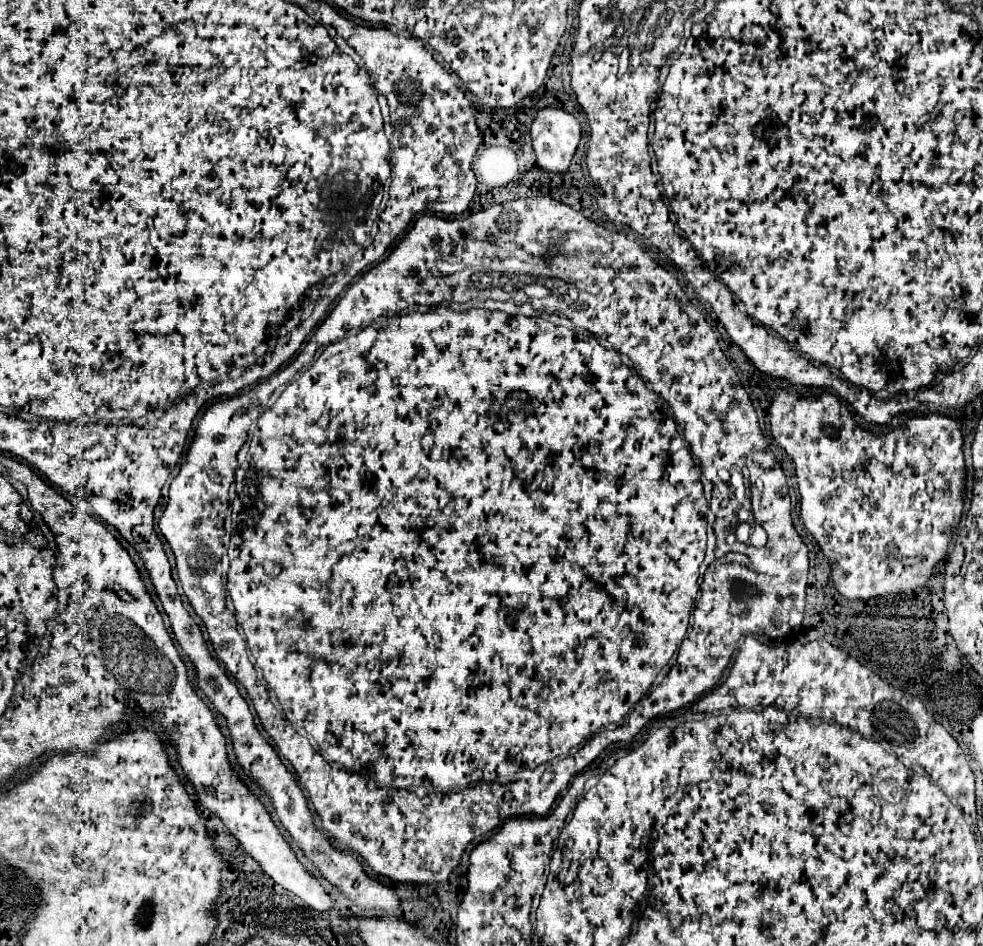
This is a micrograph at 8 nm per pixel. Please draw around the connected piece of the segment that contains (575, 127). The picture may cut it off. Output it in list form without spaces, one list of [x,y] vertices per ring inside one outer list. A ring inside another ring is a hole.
[[[543,107],[531,125],[533,149],[539,167],[563,173],[571,165],[581,139],[581,125],[559,107]]]

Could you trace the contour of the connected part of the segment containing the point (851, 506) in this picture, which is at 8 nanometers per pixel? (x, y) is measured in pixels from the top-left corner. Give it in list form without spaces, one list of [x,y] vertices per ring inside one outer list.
[[[787,391],[773,395],[769,415],[773,437],[795,463],[803,525],[829,559],[837,591],[847,599],[871,599],[887,593],[909,593],[925,585],[935,563],[945,557],[963,509],[965,461],[957,421],[945,415],[909,417],[907,429],[897,427],[887,435],[873,435],[855,423],[851,411],[835,395],[819,393],[803,399]]]

